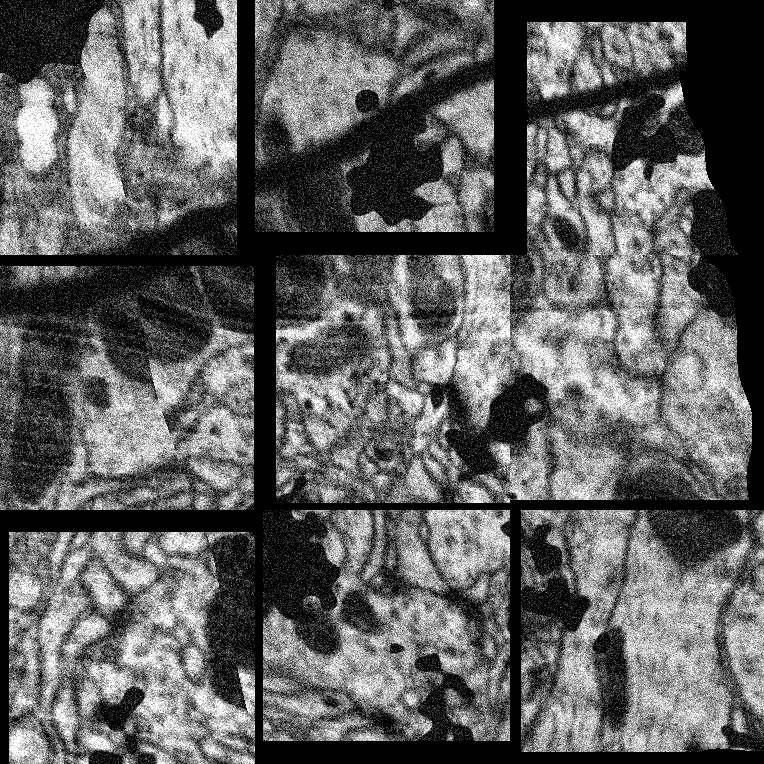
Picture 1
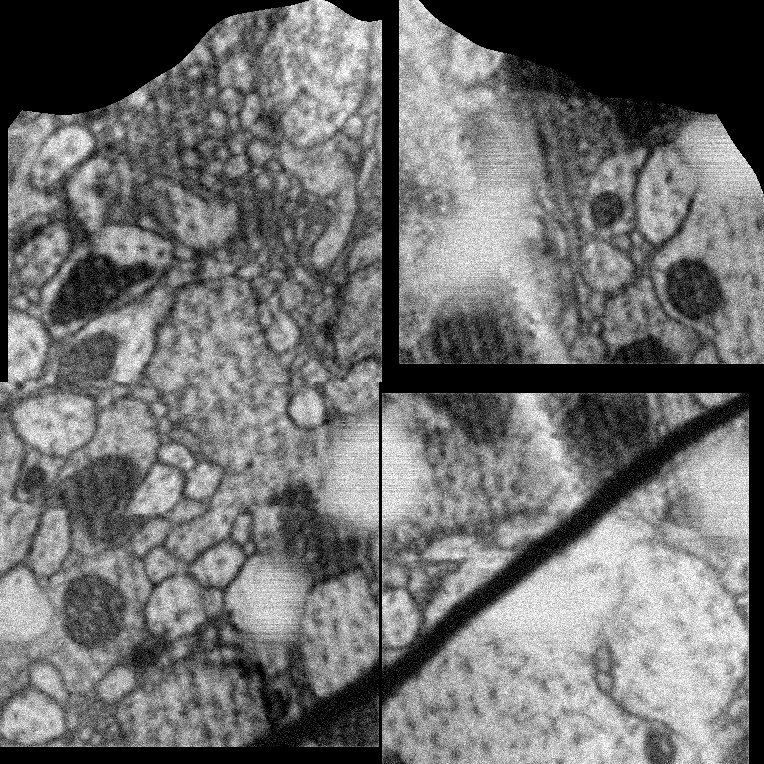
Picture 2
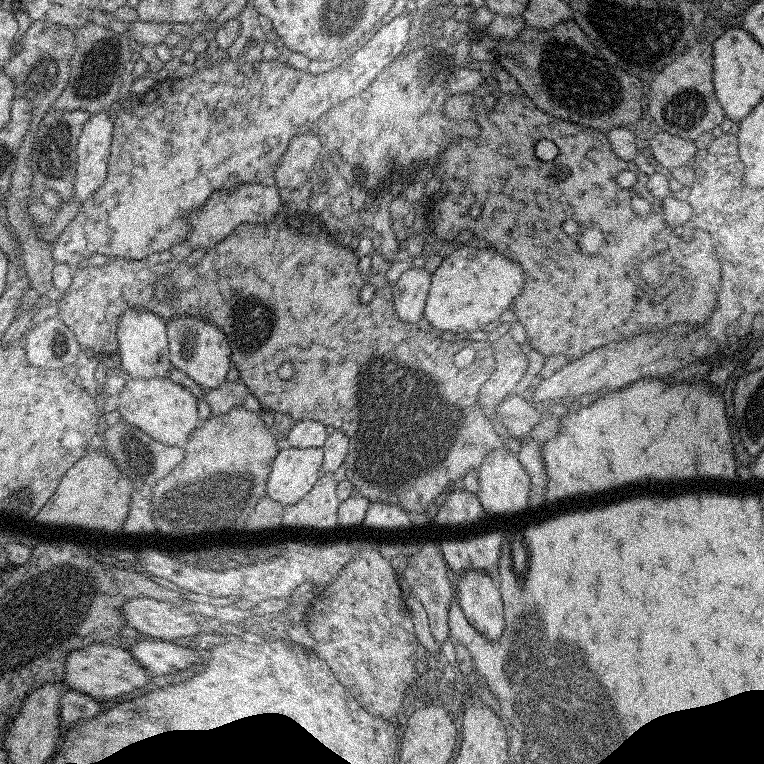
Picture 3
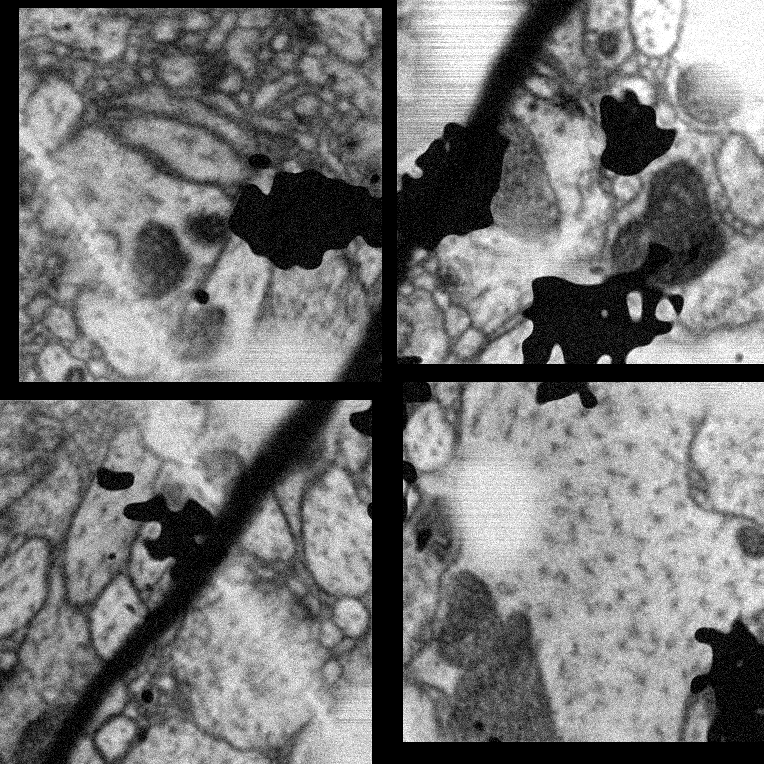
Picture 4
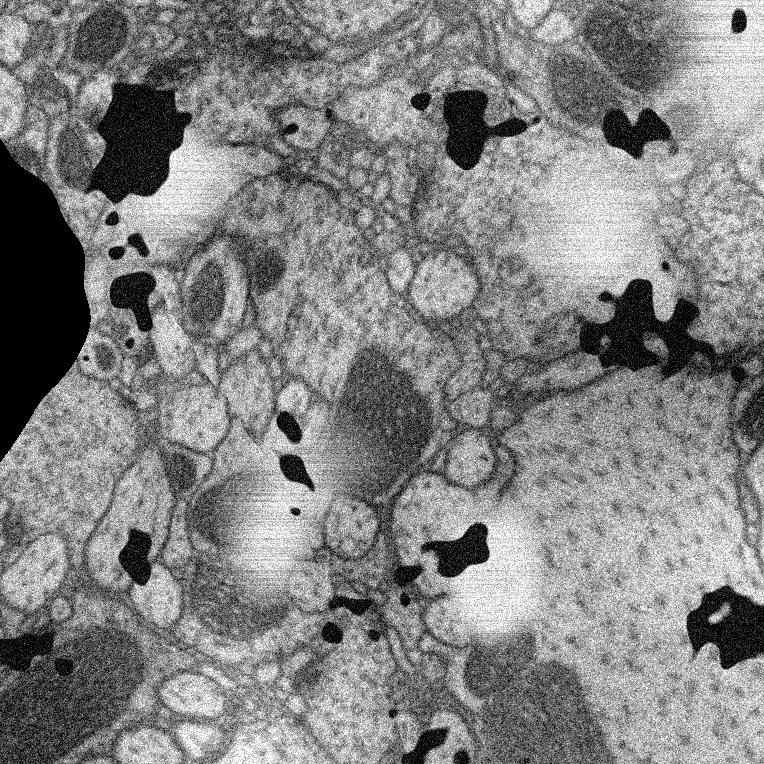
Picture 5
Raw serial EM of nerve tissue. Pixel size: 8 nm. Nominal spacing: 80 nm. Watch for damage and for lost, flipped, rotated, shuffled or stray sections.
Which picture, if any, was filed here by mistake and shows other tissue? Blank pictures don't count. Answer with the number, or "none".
1

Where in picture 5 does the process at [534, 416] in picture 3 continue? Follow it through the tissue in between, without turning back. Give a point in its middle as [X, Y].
[471, 409]

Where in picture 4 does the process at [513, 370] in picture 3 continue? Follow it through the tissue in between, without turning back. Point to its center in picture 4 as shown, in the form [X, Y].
[426, 346]

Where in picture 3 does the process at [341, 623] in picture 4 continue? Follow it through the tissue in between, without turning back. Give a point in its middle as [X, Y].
[480, 603]

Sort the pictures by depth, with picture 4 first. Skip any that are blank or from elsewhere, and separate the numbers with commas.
4, 2, 5, 3

